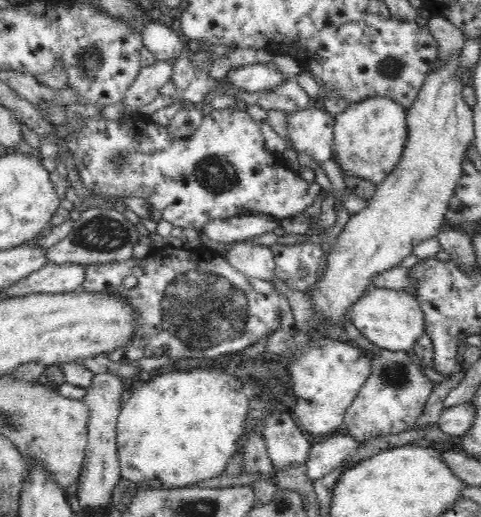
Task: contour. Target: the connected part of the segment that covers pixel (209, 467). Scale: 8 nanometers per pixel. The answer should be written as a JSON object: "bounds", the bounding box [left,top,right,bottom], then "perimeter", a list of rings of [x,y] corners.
{"bounds":[117,368,249,488],"perimeter":[[[198,368],[184,372],[168,369],[165,374],[154,376],[150,381],[135,384],[128,401],[123,403],[117,419],[117,448],[118,460],[121,469],[121,477],[132,481],[143,488],[181,488],[184,486],[194,485],[198,481],[210,479],[212,477],[220,477],[232,460],[232,457],[237,453],[236,447],[238,441],[244,431],[245,417],[249,410],[249,396],[246,394],[245,381],[236,375],[225,373],[225,369],[219,370],[214,368]]]}

